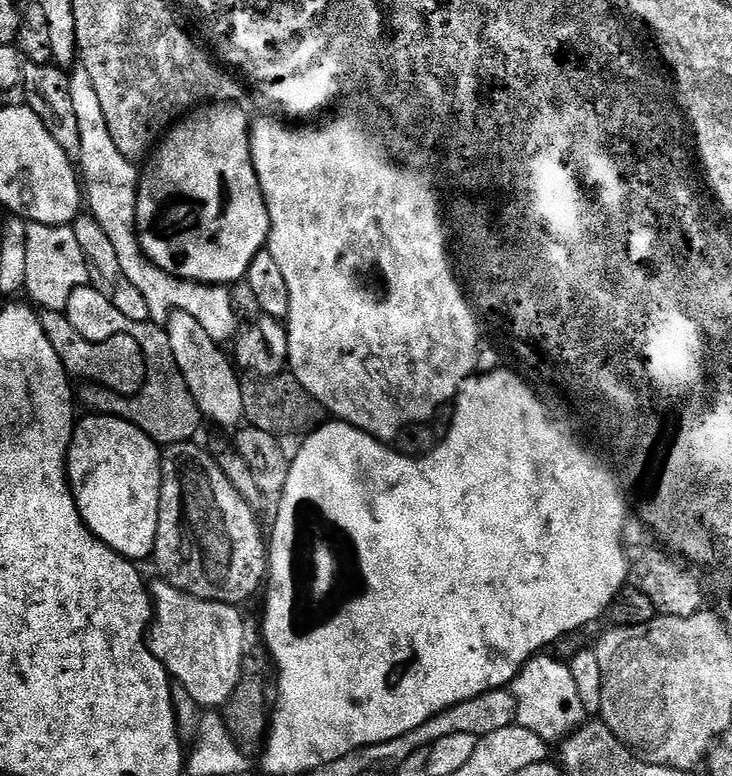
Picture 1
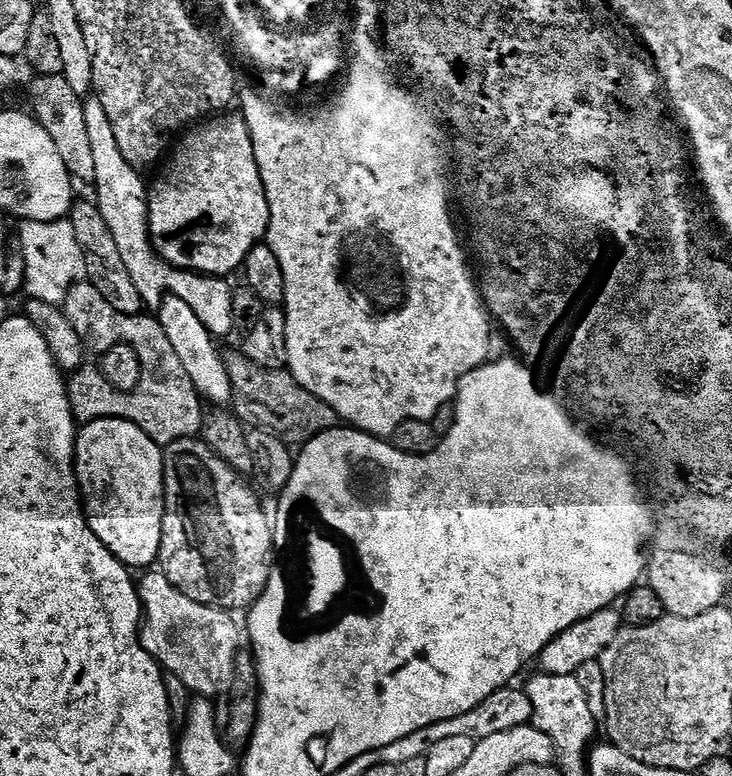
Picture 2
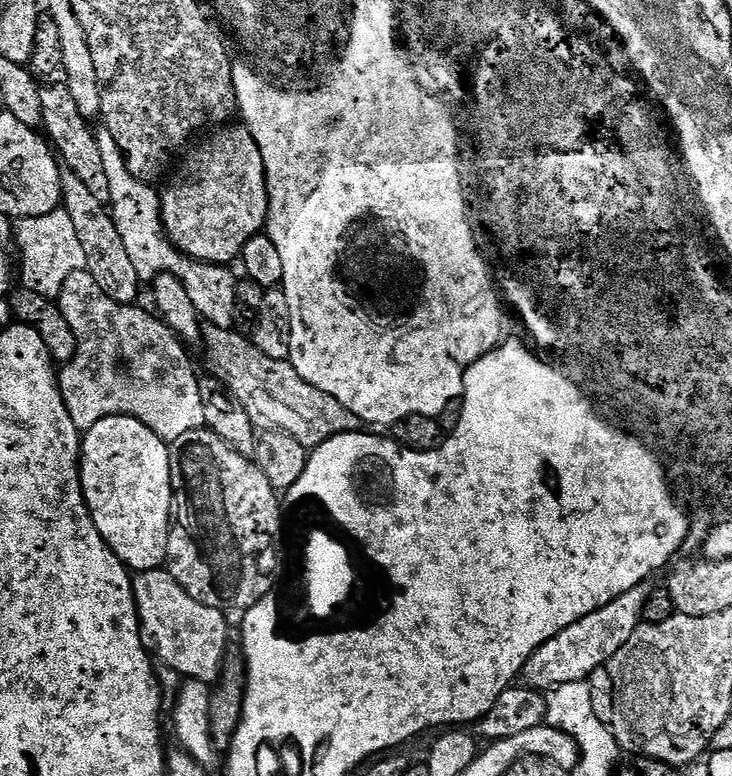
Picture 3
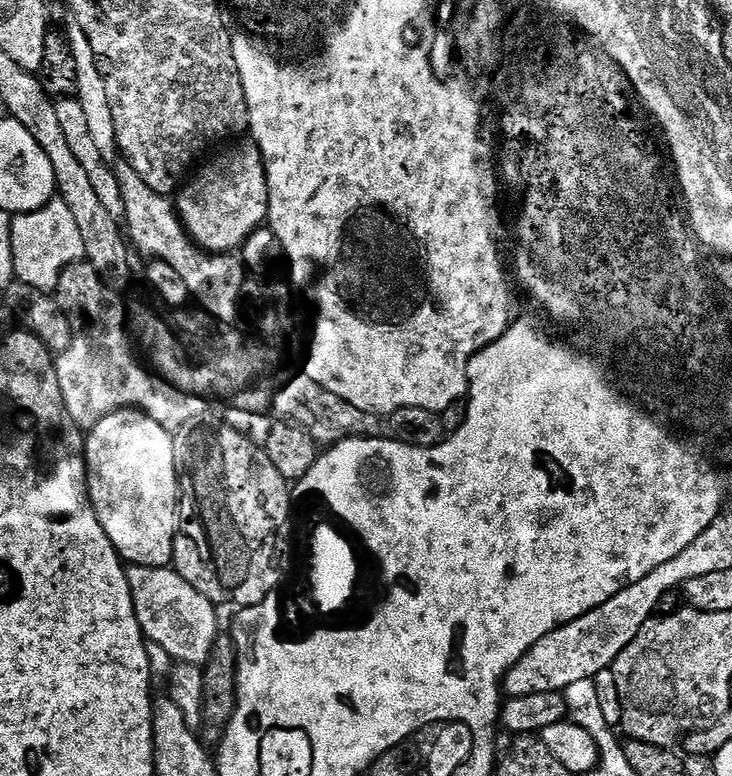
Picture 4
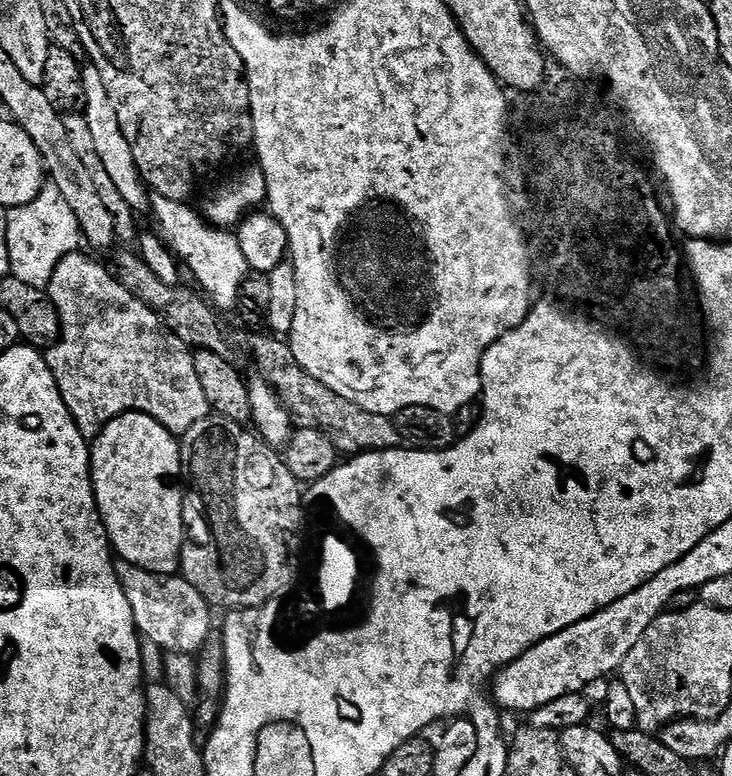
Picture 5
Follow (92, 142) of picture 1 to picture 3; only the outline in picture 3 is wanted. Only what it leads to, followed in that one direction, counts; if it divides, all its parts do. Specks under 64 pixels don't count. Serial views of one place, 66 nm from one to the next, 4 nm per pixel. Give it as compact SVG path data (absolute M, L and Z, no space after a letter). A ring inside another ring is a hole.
M101 127L96 132L98 151L102 154L102 167L106 170L106 179L110 182L110 198L108 204L114 218L114 226L118 226L118 234L122 238L122 246L126 246L126 255L134 270L138 270L138 278L142 282L151 282L155 276L165 272L178 278L182 286L186 286L186 294L194 301L198 314L207 323L223 328L235 325L236 286L238 276L231 271L231 267L223 264L204 264L200 260L191 260L183 256L179 250L169 242L164 233L164 223L160 217L160 196L155 192L151 183L134 178L134 174L126 166L124 152L118 150L118 142L114 142L114 134Z

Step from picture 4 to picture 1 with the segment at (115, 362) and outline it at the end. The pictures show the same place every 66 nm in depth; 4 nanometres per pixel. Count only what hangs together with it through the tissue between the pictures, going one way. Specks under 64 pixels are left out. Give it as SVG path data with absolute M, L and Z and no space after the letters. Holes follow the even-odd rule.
M95 286L74 290L74 294L70 294L66 314L70 318L70 326L74 326L74 330L78 330L78 334L82 334L82 338L86 338L95 344L103 344L105 340L114 338L118 334L133 336L135 340L140 341L141 346L144 348L144 357L148 363L148 380L144 384L144 391L141 395L129 398L119 396L117 392L111 392L99 386L85 387L88 389L84 392L84 404L88 407L87 411L89 413L101 416L118 416L122 420L128 420L136 428L141 428L151 440L156 441L157 445L160 446L182 444L191 441L195 437L192 435L199 430L200 424L202 425L202 417L196 408L196 404L192 401L192 395L186 386L186 382L182 378L182 370L178 370L178 362L174 362L174 350L170 350L170 338L161 325L151 322L146 324L130 322L130 318L126 318L126 314L121 314L114 307L114 302L110 302L110 298L103 296Z

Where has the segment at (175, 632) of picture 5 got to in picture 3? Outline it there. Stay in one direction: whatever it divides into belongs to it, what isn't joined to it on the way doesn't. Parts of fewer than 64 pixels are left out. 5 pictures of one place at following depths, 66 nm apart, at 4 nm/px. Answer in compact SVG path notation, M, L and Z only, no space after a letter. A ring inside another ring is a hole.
M164 568L138 572L132 576L132 593L140 619L144 647L159 663L170 666L184 680L215 685L230 643L228 620L223 611L211 608L186 594Z

